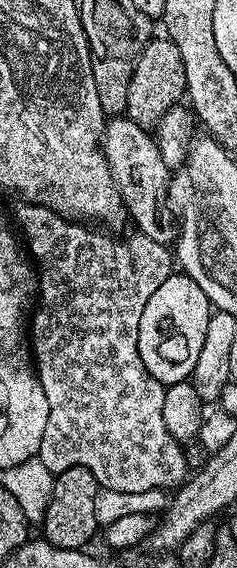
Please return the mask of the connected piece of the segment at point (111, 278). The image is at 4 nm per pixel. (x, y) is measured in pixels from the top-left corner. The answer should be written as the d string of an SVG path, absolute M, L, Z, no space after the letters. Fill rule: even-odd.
M21 204L17 210L17 222L21 225L19 234L27 247L28 257L35 263L35 269L39 275L39 305L31 318L31 357L35 363L37 379L43 384L43 396L47 396L47 408L49 409L47 428L43 428L43 440L39 451L40 462L54 476L72 466L82 466L91 472L91 476L95 476L98 487L113 489L115 492L137 493L146 492L147 489L172 491L186 481L190 470L188 464L185 463L185 454L181 451L184 450L182 443L176 442L163 424L165 387L159 380L155 380L155 376L151 376L151 372L147 372L139 356L139 320L143 320L143 308L147 308L152 294L175 270L175 258L170 247L163 246L140 232L133 232L133 235L127 238L108 238L107 235L100 234L97 228L82 224L77 220L70 220L64 214L52 210L51 207L40 204Z

